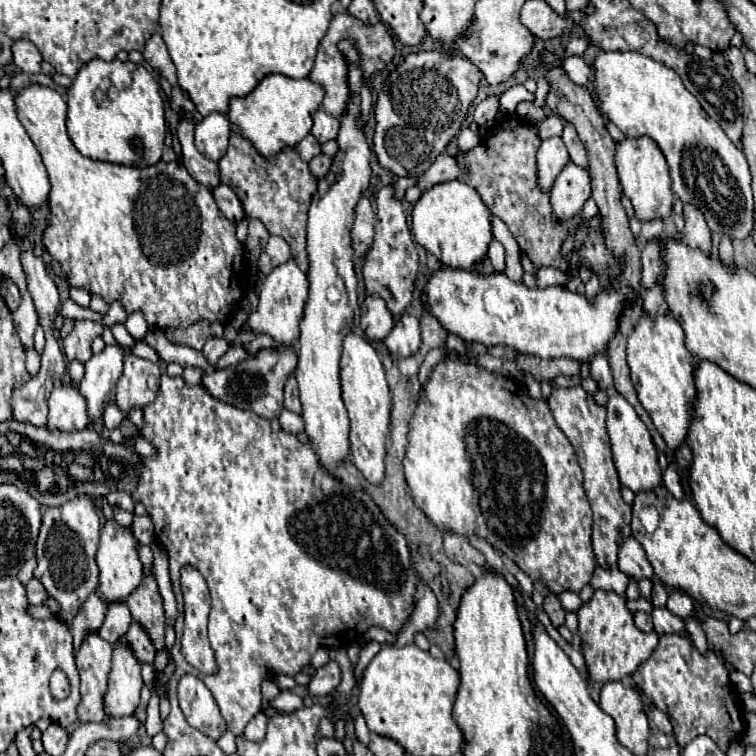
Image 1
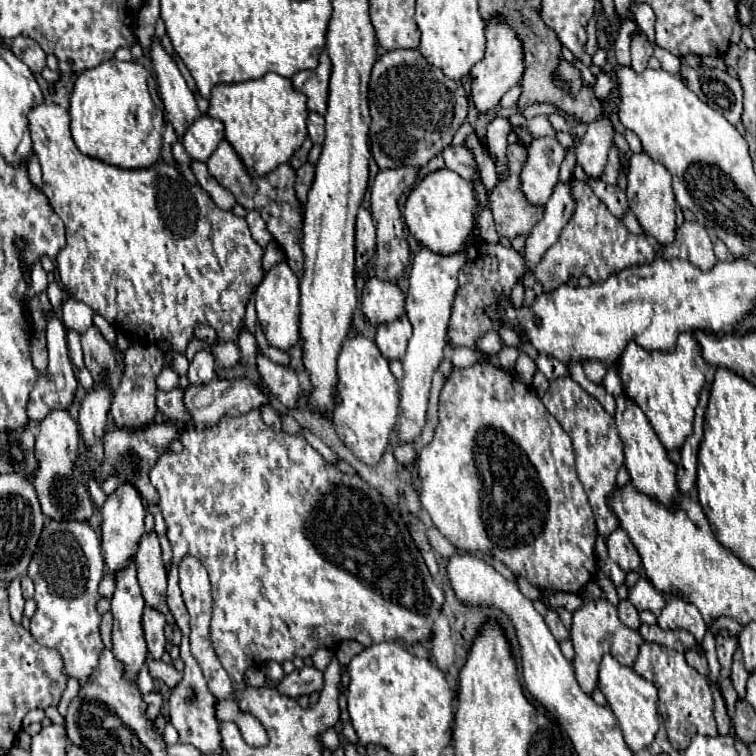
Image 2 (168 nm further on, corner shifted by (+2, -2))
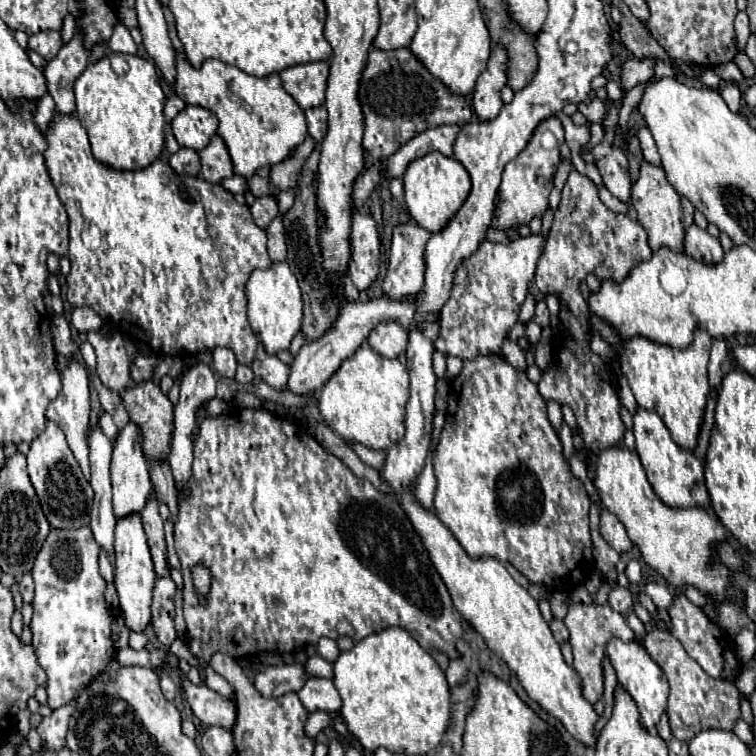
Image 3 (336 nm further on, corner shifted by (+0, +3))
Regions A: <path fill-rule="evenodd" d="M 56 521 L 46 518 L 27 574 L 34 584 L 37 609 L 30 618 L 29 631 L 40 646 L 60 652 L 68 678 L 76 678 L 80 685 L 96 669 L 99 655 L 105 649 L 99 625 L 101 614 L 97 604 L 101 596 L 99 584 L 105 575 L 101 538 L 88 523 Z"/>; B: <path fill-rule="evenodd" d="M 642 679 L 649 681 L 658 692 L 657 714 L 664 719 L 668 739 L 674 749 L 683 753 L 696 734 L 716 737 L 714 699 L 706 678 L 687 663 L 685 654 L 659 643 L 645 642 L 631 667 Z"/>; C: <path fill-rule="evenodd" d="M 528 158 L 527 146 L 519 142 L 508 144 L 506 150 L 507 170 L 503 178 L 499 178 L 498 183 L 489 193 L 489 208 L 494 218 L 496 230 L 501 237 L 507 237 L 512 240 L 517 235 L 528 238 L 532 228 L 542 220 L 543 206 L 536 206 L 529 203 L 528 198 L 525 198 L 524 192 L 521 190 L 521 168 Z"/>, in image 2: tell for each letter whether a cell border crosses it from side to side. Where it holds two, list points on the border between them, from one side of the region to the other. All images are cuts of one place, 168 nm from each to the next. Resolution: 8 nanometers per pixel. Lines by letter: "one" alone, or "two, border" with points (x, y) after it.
A: one
B: one
C: one

